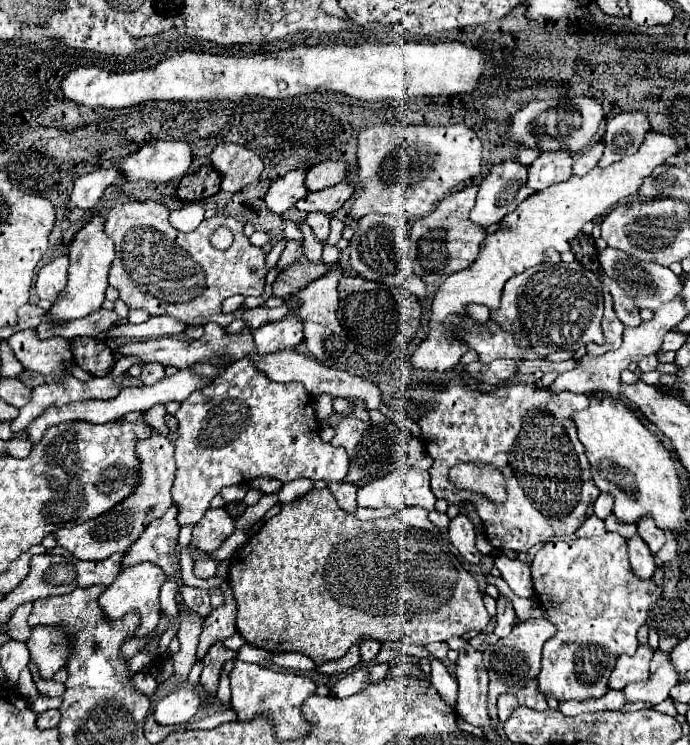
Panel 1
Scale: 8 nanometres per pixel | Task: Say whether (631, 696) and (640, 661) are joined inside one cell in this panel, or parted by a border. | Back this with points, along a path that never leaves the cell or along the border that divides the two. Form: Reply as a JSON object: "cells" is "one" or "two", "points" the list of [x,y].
{"cells":"two","points":[[623,690],[630,683],[648,680],[651,660],[654,658],[655,652],[658,652],[660,649]]}

